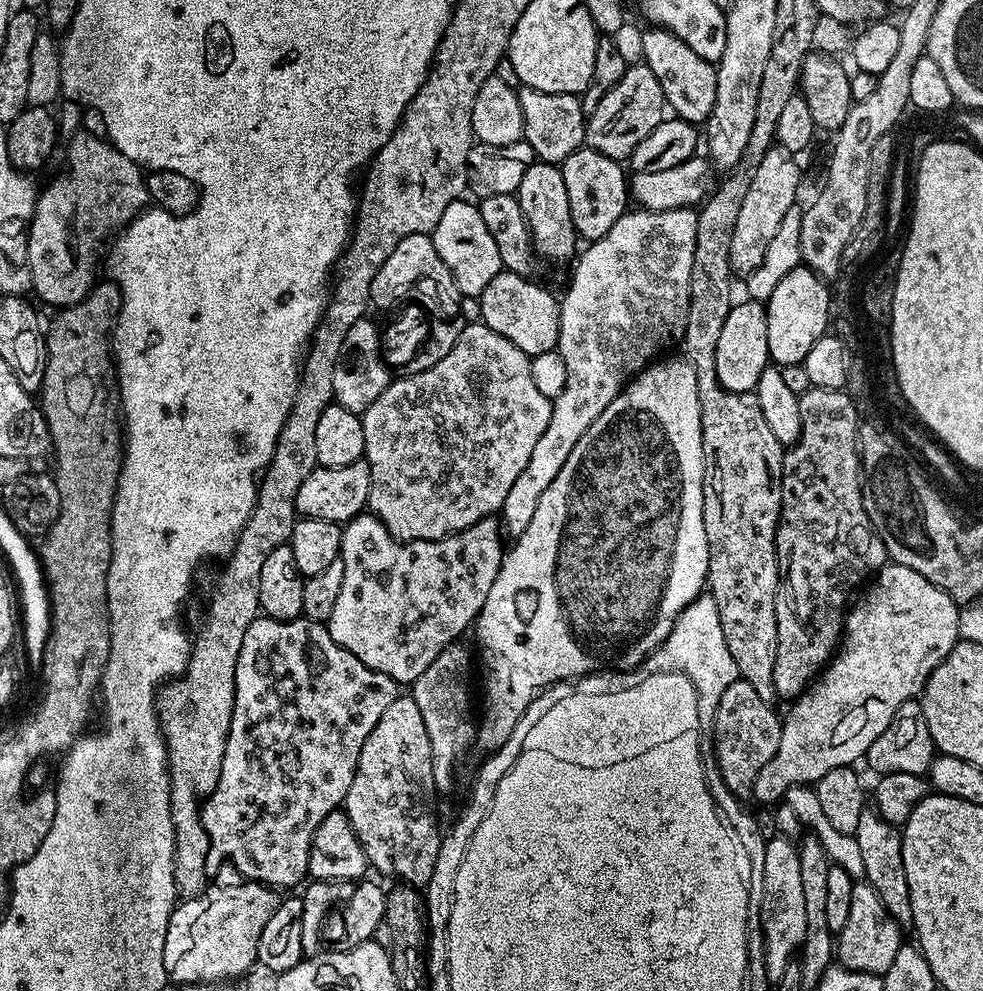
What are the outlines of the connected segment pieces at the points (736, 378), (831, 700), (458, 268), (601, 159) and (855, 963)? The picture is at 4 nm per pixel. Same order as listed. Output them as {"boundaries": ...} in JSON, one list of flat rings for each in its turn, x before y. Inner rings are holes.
{"boundaries":[[[744,298,744,301,733,303,732,309,726,314,721,334,716,346,717,380,728,392,748,394,755,389,756,383,762,378,765,368,769,367,768,354,768,310,761,301]],[[889,562,875,573,871,584,864,601,851,605,842,629,842,643,830,663,811,687,795,697,800,708,792,704,796,712,787,709,787,715,796,716,796,732,780,730,784,744,778,742,778,748,796,748,800,756,808,756,808,760,796,756,796,764,800,764,796,780,804,772,804,786,815,785,812,776,821,780,820,772,826,775,824,752,840,752,840,756,832,756,832,764,838,768,855,765,874,738,890,726,898,706,923,693,928,675,961,639,956,601,950,593,922,578,918,570],[800,712,808,712,804,732,800,732]],[[461,198,450,202,430,235,434,250,438,250,438,258,446,262,461,297,476,298,484,289,484,280,488,280,488,276,494,279,492,272,496,275,500,273,496,268,498,246,494,246,494,238,490,238,490,230,486,230,486,222,482,222,479,207,475,203,467,204,466,201,467,199]],[[582,146,561,160,558,167,562,182,566,182,566,198,570,202,570,218,577,237,584,242,601,240,610,226,624,216,630,204,630,180,625,165,598,150]],[[867,882,853,883,850,894,850,914,846,918,846,926,834,940,834,956,843,967,851,972,870,972,882,974,890,970,890,962,894,962,894,954,898,954,902,943,902,929,896,920,882,906,882,898]]]}

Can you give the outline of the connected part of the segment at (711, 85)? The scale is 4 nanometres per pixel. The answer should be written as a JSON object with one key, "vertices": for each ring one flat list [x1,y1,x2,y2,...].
{"vertices":[[648,30,643,33,643,63,654,70,654,78,658,78,658,86,662,86,667,107,672,108,677,117,689,124,703,125,716,101,716,69,713,61,704,60,682,38,667,30]]}

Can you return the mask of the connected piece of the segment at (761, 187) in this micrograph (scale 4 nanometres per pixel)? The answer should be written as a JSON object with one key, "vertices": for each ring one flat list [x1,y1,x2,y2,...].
{"vertices":[[779,146,761,158,748,180,748,189,743,189,740,196,738,218,734,222,734,234,730,238,730,258,733,273,747,278,766,258,766,246,770,246,770,238,778,234,778,226,782,226,782,218,786,218,786,210,797,203,796,191,800,188,800,168,795,164,793,153]]}

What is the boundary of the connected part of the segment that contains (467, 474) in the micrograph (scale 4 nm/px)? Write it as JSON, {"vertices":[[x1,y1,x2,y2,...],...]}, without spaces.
{"vertices":[[483,322,465,323,458,342,454,342,454,350,442,358,442,362,436,362,428,370,420,371,416,375,406,374,402,379,391,381,389,386,371,403,370,407,361,415,364,430,364,458,370,465,371,490,367,505,377,516,377,519,384,522,391,533,398,540,441,540,444,536,450,536,455,532,461,532,471,524,479,520,499,513,506,502,506,494,510,494,510,486,518,479,518,474,526,470,526,462,530,462,530,454,534,454,534,446,538,438,546,430,552,413,552,401,546,398,546,394,538,391,534,386,534,378,530,374,532,361,514,342,502,338,502,334,494,334]]}

